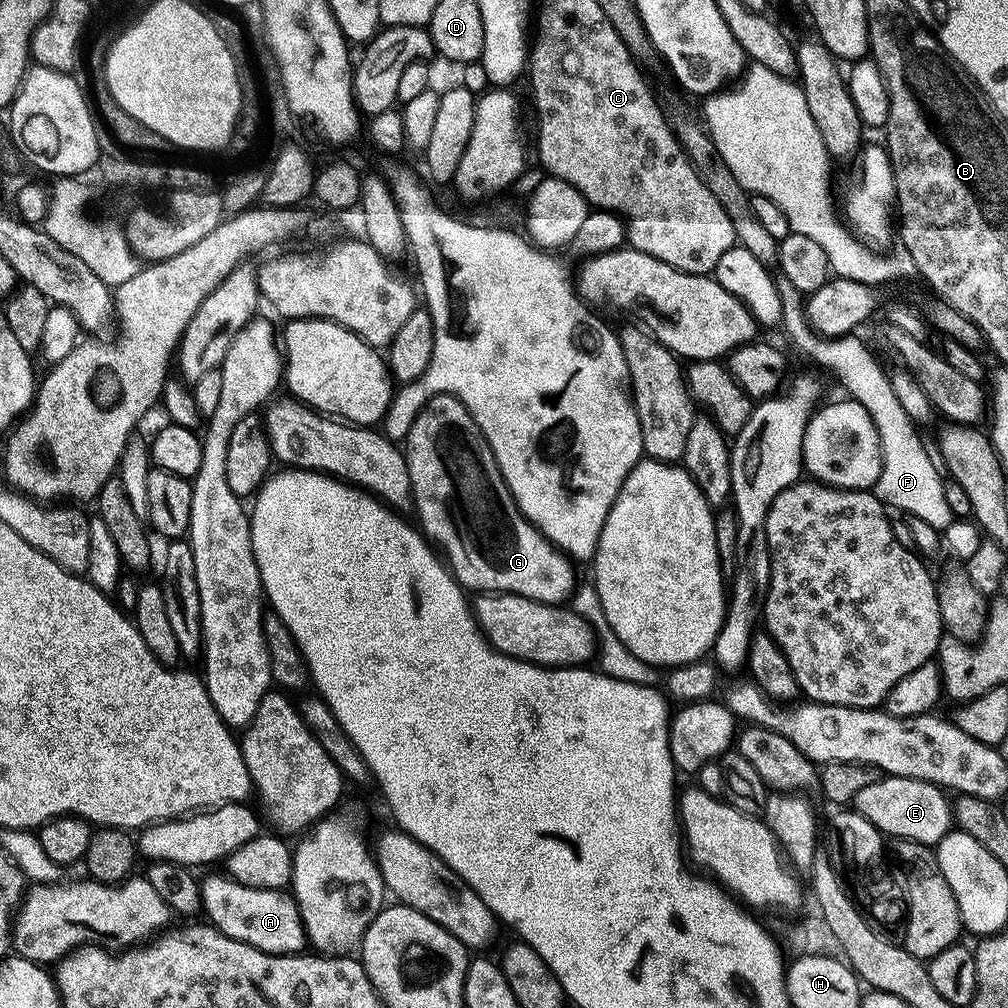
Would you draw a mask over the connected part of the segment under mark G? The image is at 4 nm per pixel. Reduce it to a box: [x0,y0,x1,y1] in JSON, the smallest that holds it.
[406,395,578,606]

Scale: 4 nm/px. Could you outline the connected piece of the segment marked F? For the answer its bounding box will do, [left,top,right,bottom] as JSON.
[783,311,954,534]

